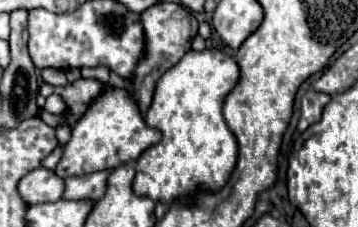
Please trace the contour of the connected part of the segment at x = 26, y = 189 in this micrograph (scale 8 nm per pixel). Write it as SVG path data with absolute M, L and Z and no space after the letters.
M38 167L20 181L18 191L30 205L44 201L58 201L62 199L64 193L64 179L46 167Z

